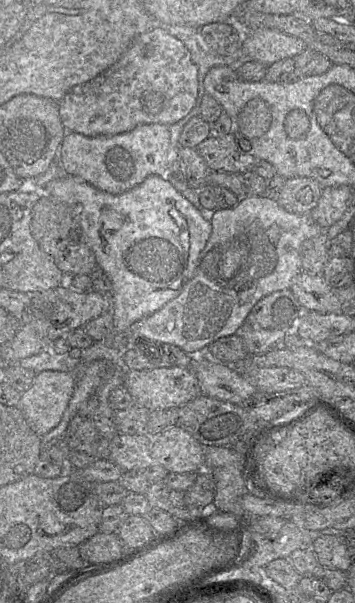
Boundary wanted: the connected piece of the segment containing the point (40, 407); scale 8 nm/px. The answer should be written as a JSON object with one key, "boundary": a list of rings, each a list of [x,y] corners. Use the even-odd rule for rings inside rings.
{"boundary":[[[71,372],[36,373],[31,387],[21,393],[18,407],[37,435],[43,436],[59,424],[75,385]]]}

